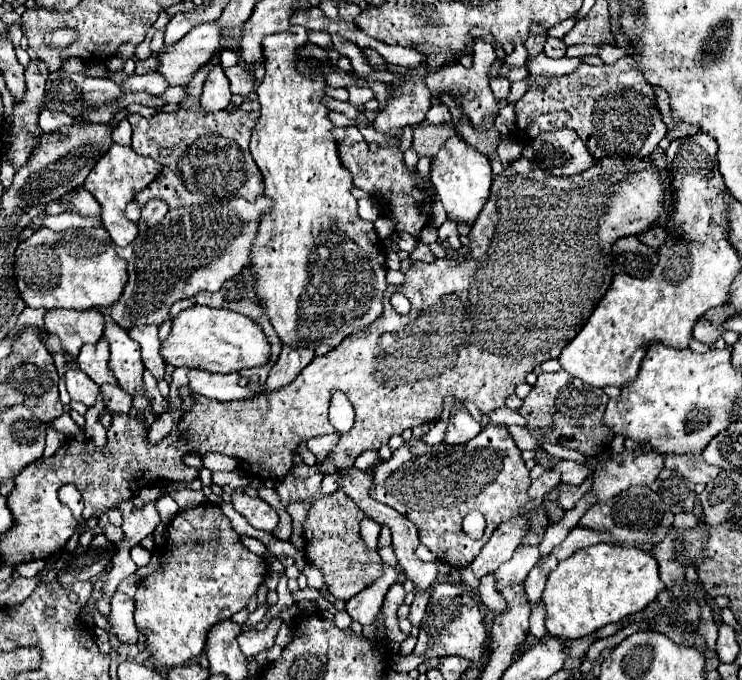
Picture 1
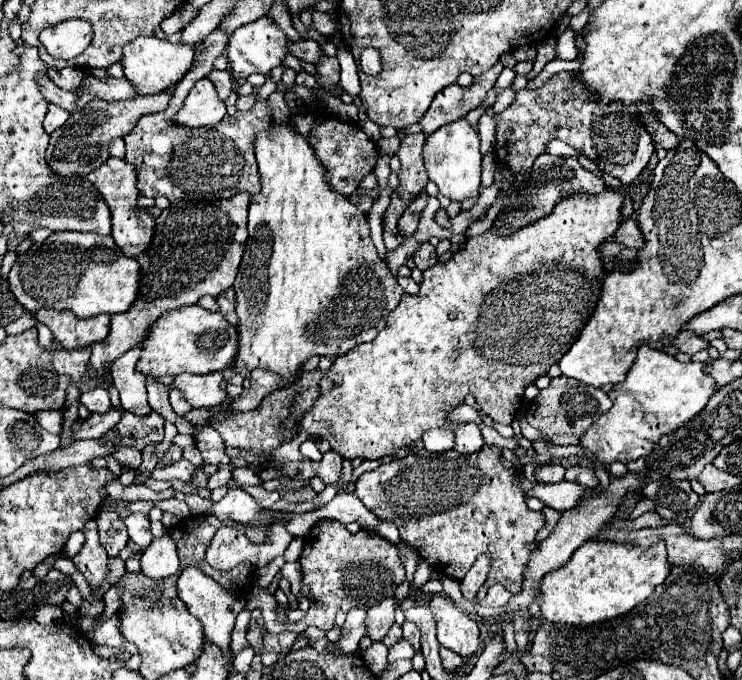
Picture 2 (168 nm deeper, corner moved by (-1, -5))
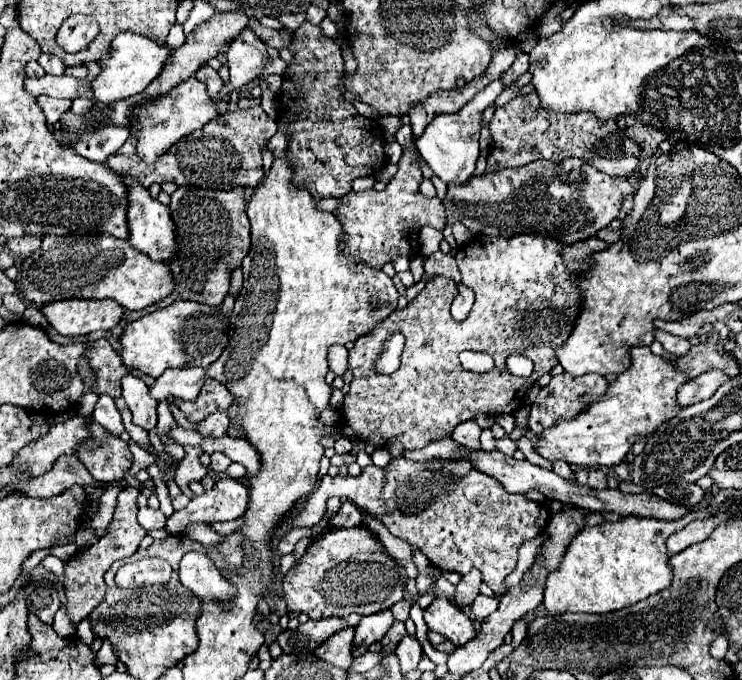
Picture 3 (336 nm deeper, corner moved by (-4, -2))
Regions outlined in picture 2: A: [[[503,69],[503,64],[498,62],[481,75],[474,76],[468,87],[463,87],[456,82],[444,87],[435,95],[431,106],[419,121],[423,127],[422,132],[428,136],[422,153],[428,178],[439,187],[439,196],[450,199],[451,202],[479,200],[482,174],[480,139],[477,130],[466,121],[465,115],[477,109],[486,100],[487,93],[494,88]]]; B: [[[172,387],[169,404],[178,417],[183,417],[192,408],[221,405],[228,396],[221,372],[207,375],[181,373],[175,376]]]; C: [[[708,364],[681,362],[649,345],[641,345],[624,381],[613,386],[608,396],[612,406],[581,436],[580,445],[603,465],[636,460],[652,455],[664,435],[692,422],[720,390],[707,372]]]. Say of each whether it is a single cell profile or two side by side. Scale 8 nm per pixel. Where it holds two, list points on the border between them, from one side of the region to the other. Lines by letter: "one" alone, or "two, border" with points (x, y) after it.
A: two, border (464, 118), (457, 118), (447, 122), (428, 136)
B: two, border (173, 388), (175, 387), (193, 407)
C: one

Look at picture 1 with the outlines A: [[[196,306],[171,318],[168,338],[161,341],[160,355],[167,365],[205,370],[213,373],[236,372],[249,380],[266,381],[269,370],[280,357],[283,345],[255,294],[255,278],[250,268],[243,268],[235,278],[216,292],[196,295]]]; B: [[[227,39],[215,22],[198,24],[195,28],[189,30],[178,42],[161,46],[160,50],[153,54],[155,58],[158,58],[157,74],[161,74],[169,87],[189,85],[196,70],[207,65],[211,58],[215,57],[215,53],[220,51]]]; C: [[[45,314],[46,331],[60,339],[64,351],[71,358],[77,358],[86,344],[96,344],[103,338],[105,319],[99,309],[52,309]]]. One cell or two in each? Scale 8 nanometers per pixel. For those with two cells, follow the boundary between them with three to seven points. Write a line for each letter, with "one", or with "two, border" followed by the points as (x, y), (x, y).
A: two, border (197, 305), (223, 307), (242, 313), (263, 332), (269, 344), (266, 363), (236, 372)
B: one
C: one

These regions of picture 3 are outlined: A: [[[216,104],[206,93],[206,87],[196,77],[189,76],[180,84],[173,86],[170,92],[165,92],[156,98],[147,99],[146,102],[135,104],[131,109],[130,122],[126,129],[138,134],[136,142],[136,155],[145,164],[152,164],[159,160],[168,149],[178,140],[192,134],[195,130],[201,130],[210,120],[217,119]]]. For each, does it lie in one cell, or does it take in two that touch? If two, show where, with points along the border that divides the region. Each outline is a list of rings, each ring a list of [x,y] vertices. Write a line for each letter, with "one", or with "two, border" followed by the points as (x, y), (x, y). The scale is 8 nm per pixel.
A: one

